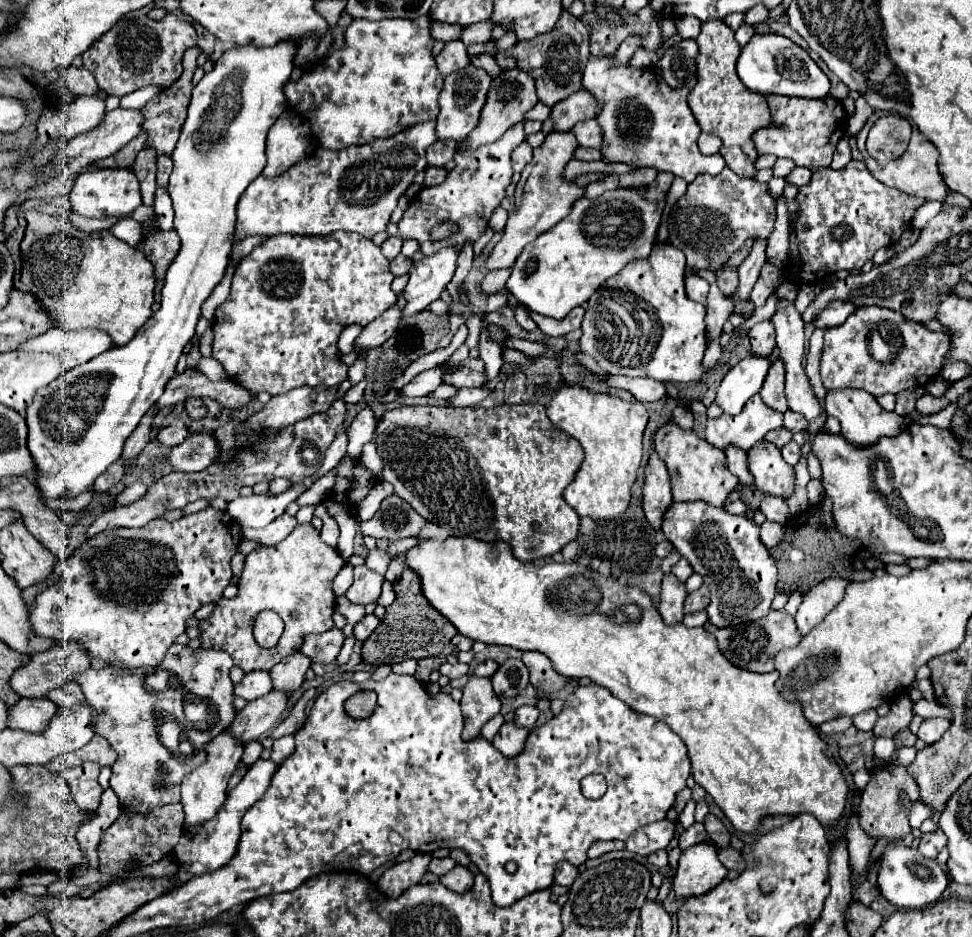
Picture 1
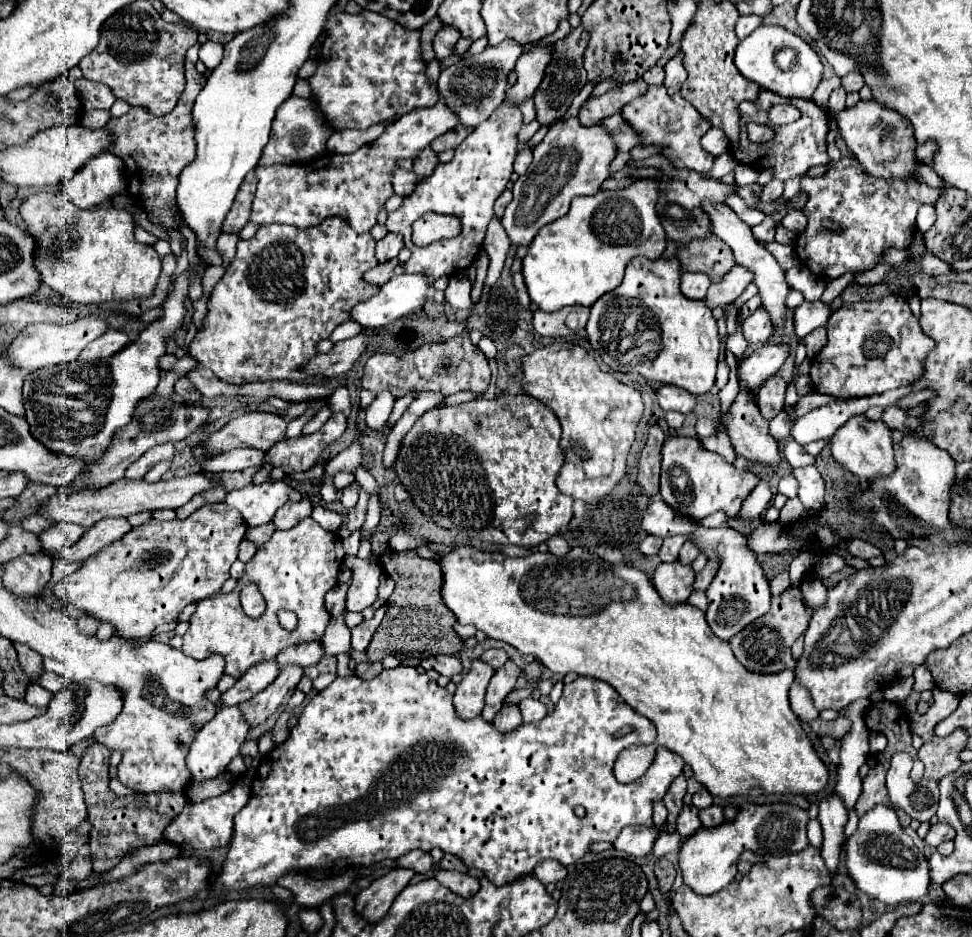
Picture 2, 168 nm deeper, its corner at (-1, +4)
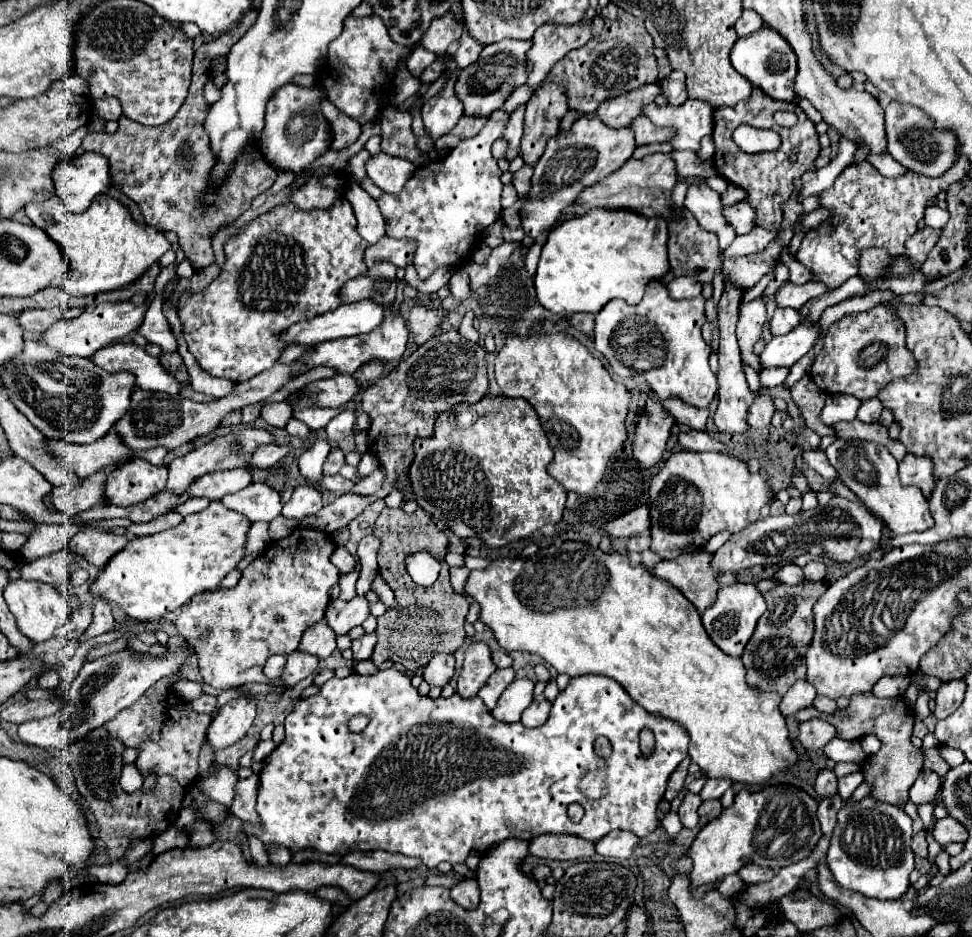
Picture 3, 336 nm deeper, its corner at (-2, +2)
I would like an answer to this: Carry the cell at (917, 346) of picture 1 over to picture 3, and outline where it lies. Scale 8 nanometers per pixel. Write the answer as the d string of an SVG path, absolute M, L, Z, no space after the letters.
M879 304L869 312L849 314L827 330L823 350L813 362L811 378L825 394L849 394L859 400L873 398L885 384L915 372L915 358L905 346L905 328L889 306Z

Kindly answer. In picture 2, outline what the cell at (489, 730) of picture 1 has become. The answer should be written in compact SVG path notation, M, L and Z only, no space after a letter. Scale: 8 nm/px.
M508 660L502 668L494 672L486 692L486 706L482 710L482 716L486 716L488 722L492 722L494 716L500 712L504 698L514 690L518 676L520 676L520 668L512 660Z

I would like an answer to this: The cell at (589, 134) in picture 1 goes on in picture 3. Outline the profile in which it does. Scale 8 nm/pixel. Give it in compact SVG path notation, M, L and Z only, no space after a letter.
M639 116L633 124L631 124L635 138L637 138L637 146L643 144L653 144L653 142L669 142L671 136L675 136L675 132L671 132L671 128L659 128L655 126L647 116Z

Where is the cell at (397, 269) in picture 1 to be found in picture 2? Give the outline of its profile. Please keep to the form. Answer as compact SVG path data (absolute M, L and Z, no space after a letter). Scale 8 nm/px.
M394 258L394 260L386 260L386 262L378 264L374 270L368 270L368 272L364 274L364 278L366 278L368 282L372 282L372 284L382 286L382 284L386 284L386 282L390 280L392 270L394 270L396 266L398 266L398 258Z

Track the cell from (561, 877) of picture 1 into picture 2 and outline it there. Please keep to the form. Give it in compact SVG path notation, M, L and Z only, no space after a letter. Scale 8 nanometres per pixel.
M546 860L546 862L540 862L536 866L536 872L534 876L544 882L544 884L556 884L560 880L564 880L568 874L568 870L558 862L558 860Z

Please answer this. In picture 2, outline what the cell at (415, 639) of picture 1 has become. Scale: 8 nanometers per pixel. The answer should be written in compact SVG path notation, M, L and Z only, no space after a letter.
M390 528L386 532L376 532L372 536L372 550L380 554L382 568L386 574L396 582L394 594L386 602L386 616L378 630L374 632L374 638L370 646L366 648L366 656L370 662L380 662L386 656L396 656L400 660L404 658L428 658L430 654L458 654L464 646L460 636L454 632L456 616L446 608L440 586L442 586L442 570L438 562L424 560L416 552L392 552L388 550L386 542L396 532L396 528Z

